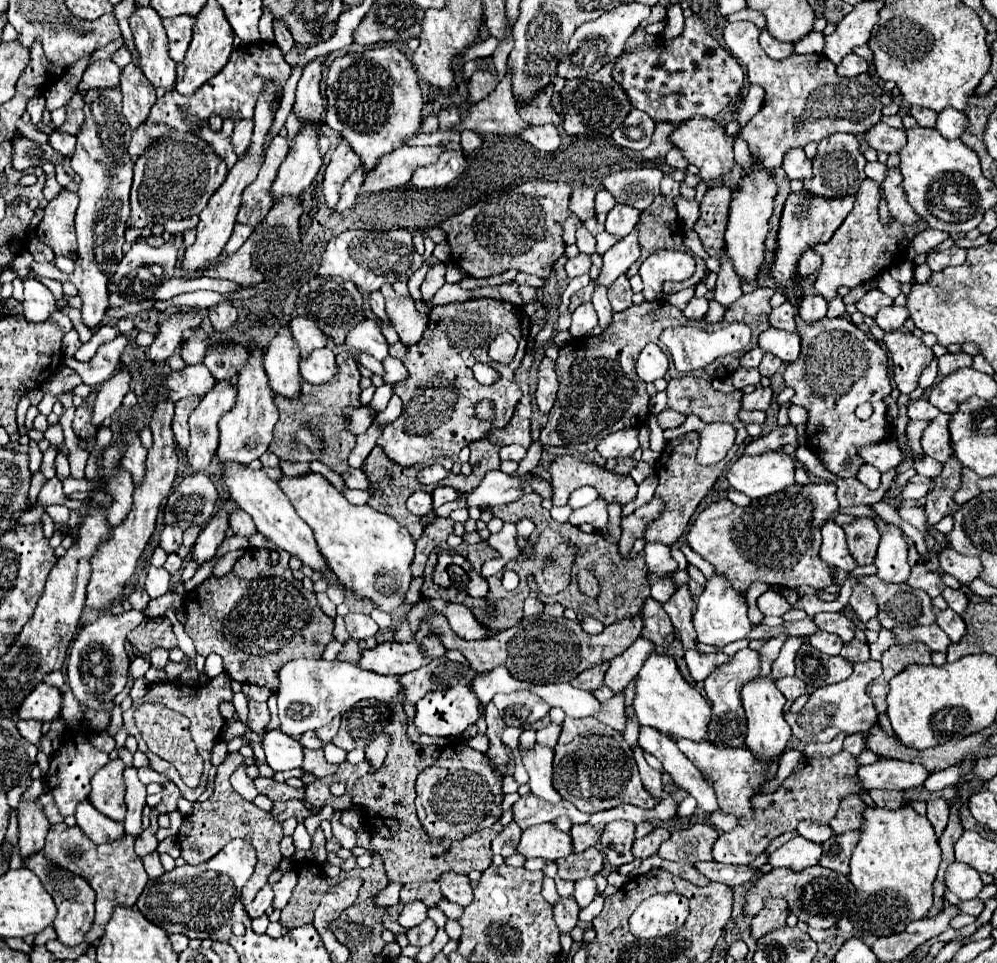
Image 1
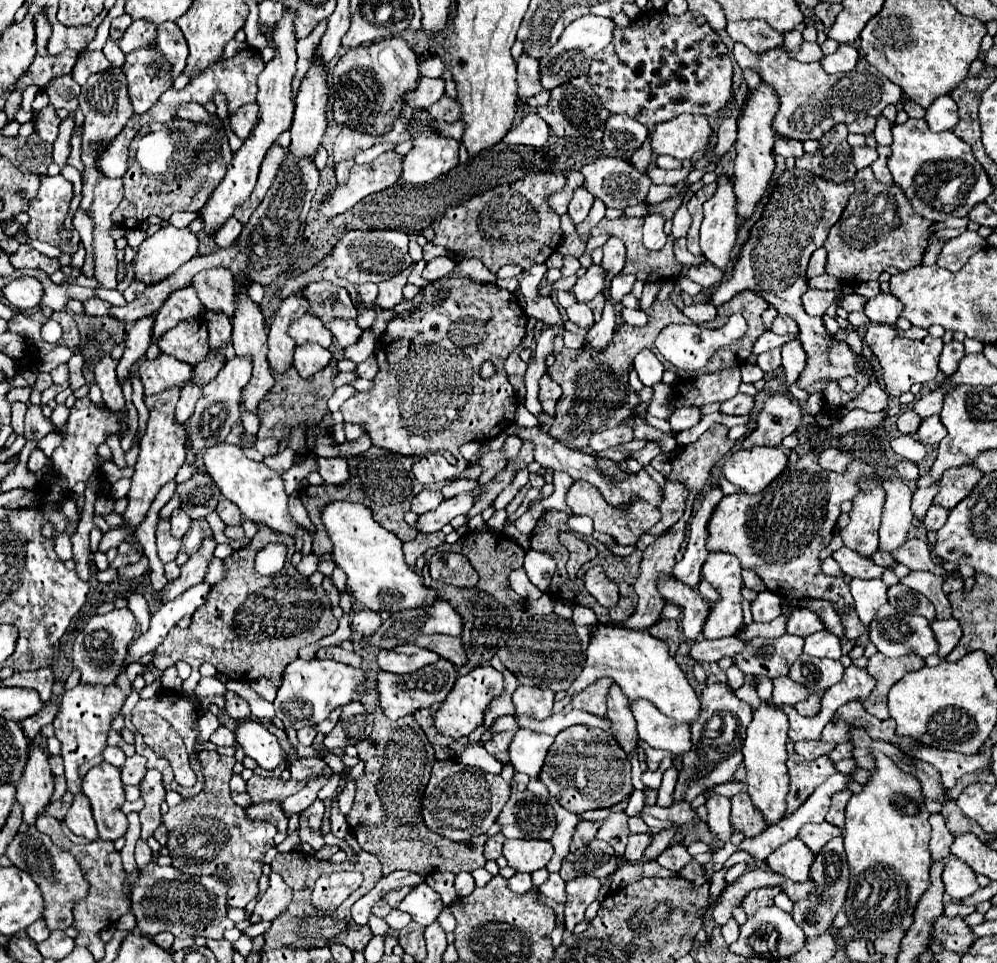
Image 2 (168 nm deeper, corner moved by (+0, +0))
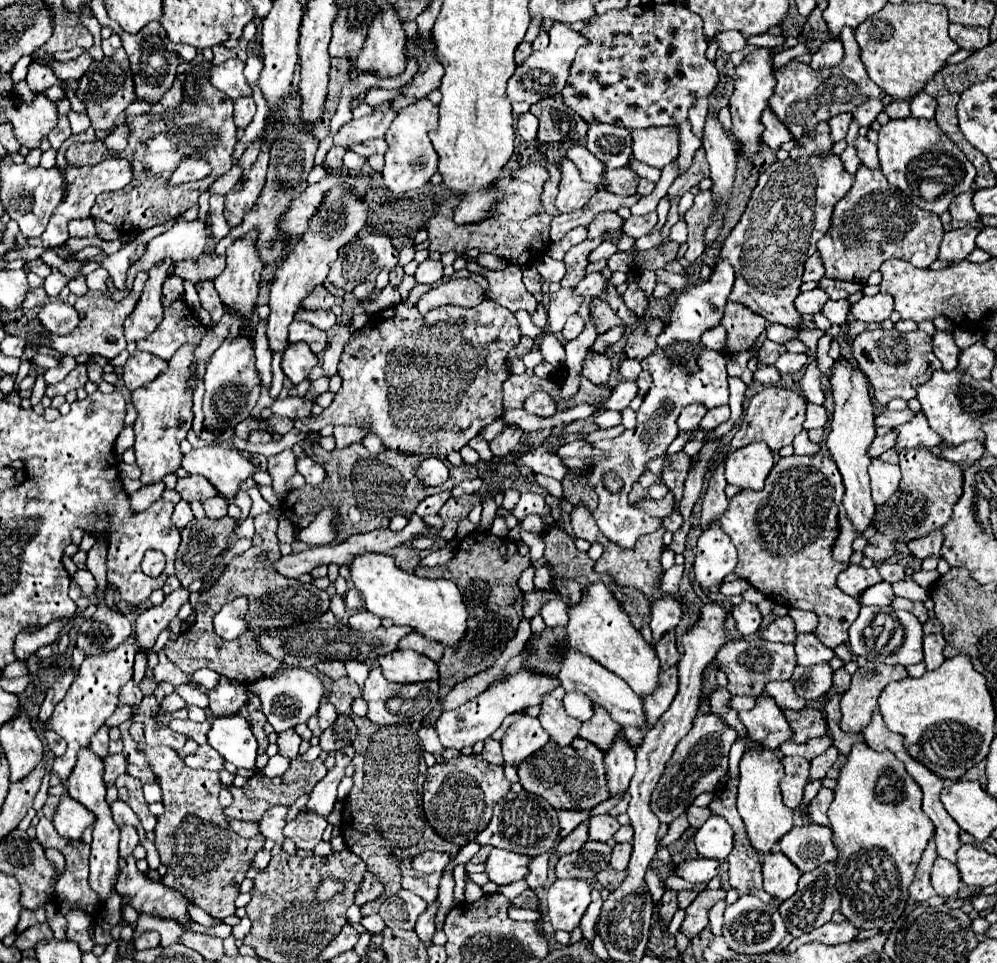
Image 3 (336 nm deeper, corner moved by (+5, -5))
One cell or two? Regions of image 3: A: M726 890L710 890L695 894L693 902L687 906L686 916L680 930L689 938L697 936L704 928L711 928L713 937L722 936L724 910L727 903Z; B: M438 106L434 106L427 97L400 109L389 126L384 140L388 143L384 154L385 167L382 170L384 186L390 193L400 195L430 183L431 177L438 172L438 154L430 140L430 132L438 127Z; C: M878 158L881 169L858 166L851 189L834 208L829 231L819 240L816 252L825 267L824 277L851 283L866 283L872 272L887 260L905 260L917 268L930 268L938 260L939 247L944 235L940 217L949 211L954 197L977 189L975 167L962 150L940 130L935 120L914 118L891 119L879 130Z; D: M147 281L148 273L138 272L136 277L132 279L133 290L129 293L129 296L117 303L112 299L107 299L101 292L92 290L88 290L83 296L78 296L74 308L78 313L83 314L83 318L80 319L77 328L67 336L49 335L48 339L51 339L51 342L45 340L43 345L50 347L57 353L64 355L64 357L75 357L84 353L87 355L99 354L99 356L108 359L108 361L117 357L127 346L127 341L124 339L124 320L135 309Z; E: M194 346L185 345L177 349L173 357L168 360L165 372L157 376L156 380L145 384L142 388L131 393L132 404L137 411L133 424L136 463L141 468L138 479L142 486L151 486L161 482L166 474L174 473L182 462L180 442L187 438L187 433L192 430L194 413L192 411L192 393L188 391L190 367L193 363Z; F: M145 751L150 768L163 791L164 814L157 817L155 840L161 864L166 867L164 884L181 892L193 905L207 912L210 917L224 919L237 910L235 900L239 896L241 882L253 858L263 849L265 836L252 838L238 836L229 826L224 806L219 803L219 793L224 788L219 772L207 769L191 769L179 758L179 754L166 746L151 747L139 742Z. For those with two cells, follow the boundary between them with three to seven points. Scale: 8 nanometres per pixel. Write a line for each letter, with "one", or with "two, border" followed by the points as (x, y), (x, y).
A: two, border (724, 899), (721, 899), (708, 911), (708, 925)
B: one
C: two, border (880, 169), (879, 171), (890, 183), (919, 207), (940, 216)
D: one
E: one
F: one

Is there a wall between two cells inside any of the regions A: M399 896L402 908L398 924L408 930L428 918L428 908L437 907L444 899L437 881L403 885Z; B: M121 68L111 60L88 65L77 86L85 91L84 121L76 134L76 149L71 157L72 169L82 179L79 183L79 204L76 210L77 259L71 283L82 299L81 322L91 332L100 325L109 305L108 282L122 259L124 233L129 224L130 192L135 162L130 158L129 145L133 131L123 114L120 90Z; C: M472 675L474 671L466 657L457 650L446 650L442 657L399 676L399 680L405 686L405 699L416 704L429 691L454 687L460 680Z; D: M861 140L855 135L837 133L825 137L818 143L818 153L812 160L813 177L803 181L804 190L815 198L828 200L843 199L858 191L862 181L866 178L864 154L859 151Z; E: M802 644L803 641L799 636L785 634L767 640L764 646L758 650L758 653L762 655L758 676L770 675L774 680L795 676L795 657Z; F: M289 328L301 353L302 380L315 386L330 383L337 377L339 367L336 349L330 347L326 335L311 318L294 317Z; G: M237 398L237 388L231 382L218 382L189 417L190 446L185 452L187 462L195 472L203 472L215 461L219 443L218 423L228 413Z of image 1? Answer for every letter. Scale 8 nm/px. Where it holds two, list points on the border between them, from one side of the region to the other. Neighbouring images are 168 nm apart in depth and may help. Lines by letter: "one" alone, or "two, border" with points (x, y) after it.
A: two, border (402, 905), (405, 902), (418, 899), (428, 907)
B: two, border (117, 89), (91, 87), (85, 91)
C: one
D: one
E: two, border (789, 636), (771, 663), (770, 674)
F: two, border (328, 345), (313, 350), (301, 360)
G: one

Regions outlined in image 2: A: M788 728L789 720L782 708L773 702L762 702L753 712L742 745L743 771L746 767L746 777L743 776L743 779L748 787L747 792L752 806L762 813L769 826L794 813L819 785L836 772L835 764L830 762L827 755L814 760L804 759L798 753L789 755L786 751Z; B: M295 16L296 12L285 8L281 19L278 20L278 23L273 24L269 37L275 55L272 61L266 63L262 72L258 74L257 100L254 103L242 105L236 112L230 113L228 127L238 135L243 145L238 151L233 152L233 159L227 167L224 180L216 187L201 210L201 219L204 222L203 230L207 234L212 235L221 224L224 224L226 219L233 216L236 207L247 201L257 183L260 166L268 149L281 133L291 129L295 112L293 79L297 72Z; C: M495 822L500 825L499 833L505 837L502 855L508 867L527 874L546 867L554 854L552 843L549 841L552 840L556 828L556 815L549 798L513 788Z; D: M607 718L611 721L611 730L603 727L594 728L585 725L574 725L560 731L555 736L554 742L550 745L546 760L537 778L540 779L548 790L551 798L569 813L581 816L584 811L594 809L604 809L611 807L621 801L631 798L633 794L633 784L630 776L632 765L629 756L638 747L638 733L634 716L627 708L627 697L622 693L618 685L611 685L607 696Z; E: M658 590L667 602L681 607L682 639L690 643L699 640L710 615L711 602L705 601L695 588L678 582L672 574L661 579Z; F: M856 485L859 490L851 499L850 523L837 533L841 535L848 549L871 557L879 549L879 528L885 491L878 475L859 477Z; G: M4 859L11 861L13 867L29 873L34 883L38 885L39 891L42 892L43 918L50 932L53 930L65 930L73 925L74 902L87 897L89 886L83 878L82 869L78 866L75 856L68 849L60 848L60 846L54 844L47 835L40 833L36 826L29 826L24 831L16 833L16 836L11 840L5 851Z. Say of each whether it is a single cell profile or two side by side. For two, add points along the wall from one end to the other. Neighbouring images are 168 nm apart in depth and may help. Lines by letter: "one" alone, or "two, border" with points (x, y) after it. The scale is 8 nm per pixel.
A: two, border (789, 755), (786, 759), (789, 777), (788, 792), (785, 797), (785, 813), (787, 815)
B: two, border (256, 101), (258, 107), (257, 119), (243, 142)
C: two, border (505, 840), (510, 838), (535, 838), (545, 839), (548, 842)
D: two, border (611, 730), (610, 732), (614, 740), (629, 755)
E: one
F: one
G: one

